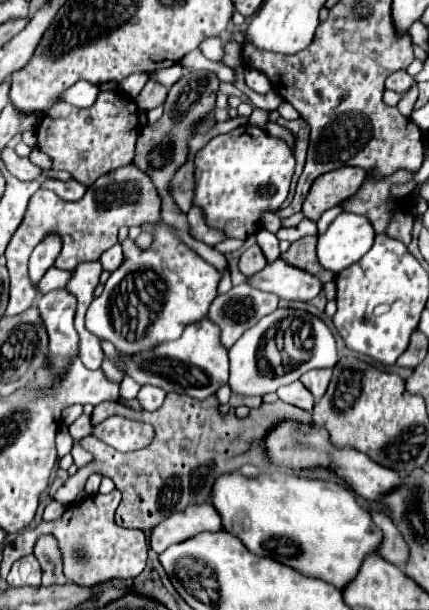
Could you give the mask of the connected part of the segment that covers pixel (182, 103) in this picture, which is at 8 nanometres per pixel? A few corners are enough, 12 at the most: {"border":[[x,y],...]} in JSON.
{"border":[[182,76],[154,126],[140,128],[134,164],[156,184],[162,222],[188,232],[170,180],[192,124],[214,112],[218,78]]}

